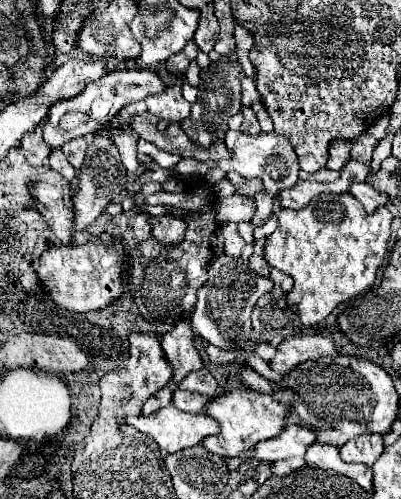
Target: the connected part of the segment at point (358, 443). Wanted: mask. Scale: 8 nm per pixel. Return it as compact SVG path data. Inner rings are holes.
M364 434L349 440L339 448L341 460L351 464L373 466L384 451L384 440L379 434Z

